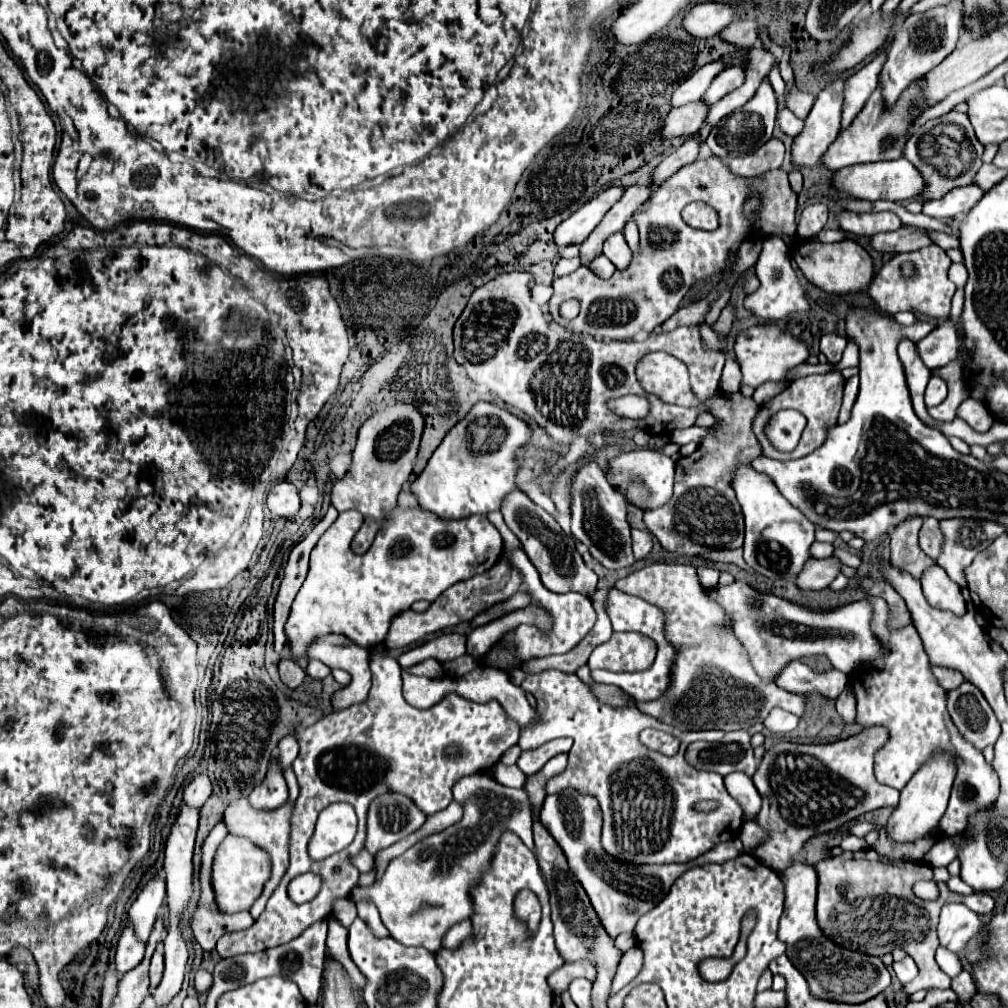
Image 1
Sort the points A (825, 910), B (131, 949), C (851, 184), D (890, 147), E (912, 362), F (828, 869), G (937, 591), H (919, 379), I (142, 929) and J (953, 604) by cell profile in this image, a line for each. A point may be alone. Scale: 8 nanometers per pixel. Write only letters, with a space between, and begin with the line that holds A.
A F
B
C
D
E H
G J
I

